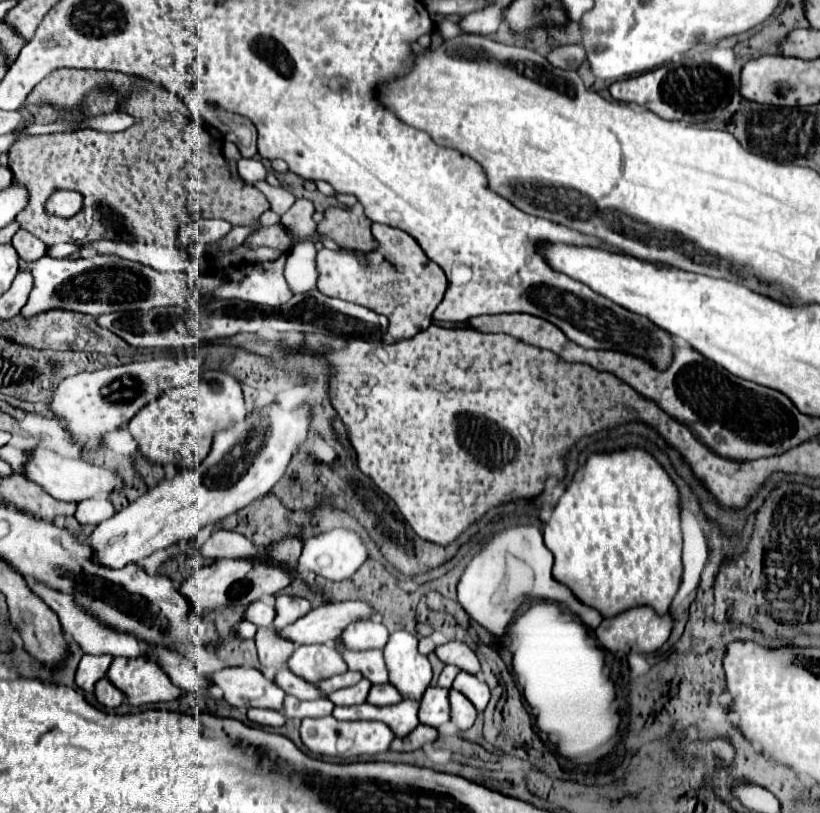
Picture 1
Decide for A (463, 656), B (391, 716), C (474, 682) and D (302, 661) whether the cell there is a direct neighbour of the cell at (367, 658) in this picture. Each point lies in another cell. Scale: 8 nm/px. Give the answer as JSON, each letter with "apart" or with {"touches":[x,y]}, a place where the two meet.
{"A":"apart","B":"apart","C":"apart","D":{"touches":[341,658]}}

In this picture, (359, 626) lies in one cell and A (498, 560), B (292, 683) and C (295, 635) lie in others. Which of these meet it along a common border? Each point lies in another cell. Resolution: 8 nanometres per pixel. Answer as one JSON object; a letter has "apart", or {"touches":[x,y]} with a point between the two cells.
{"A":"apart","B":"apart","C":{"touches":[348,625]}}

